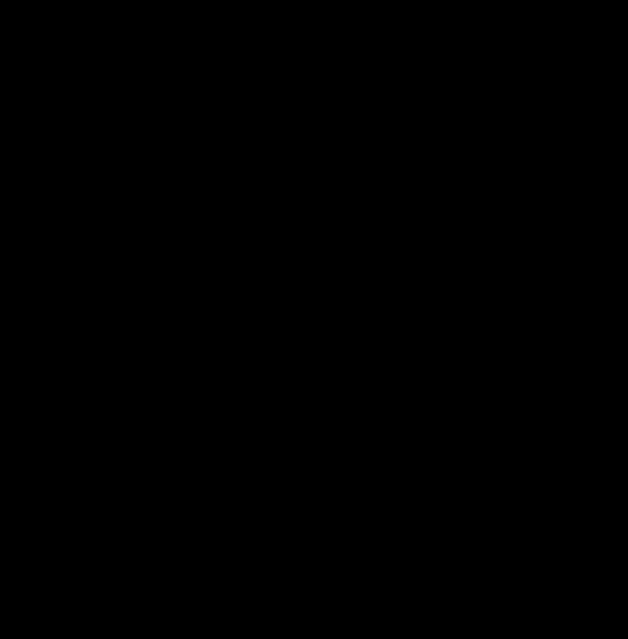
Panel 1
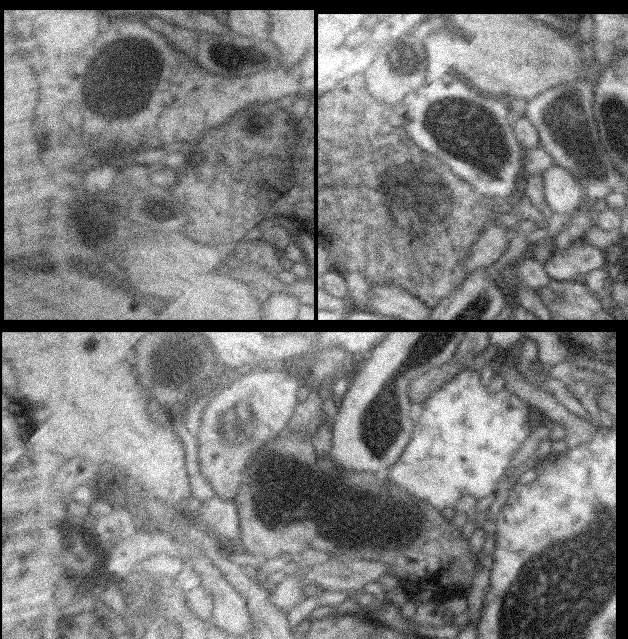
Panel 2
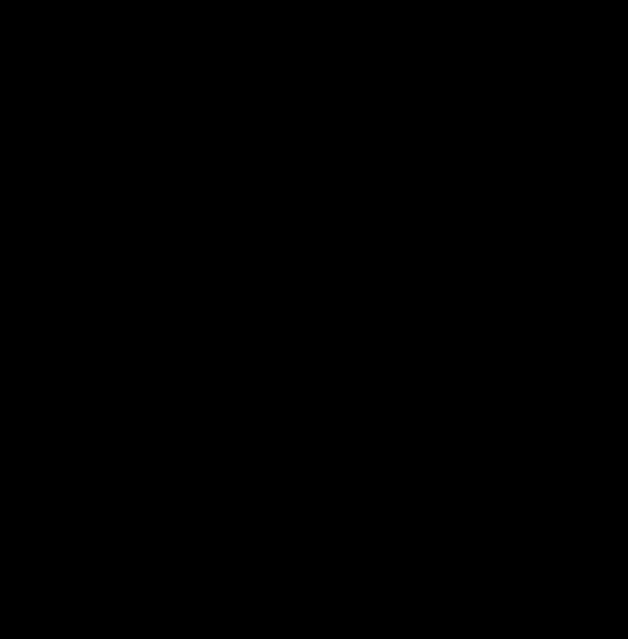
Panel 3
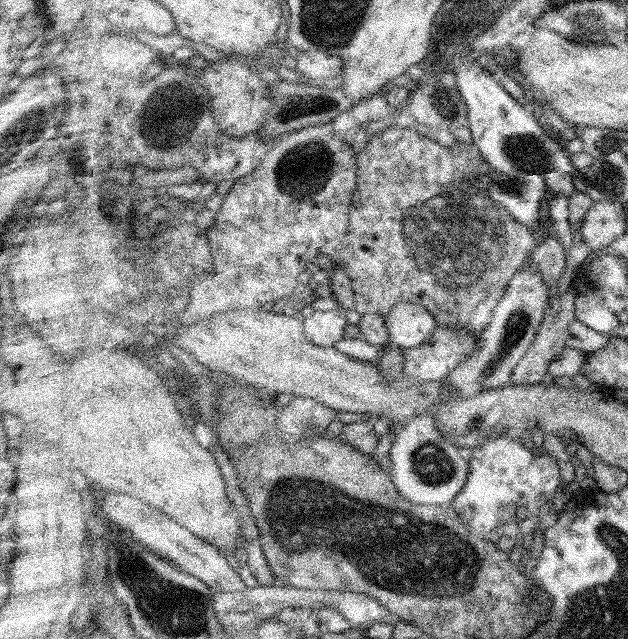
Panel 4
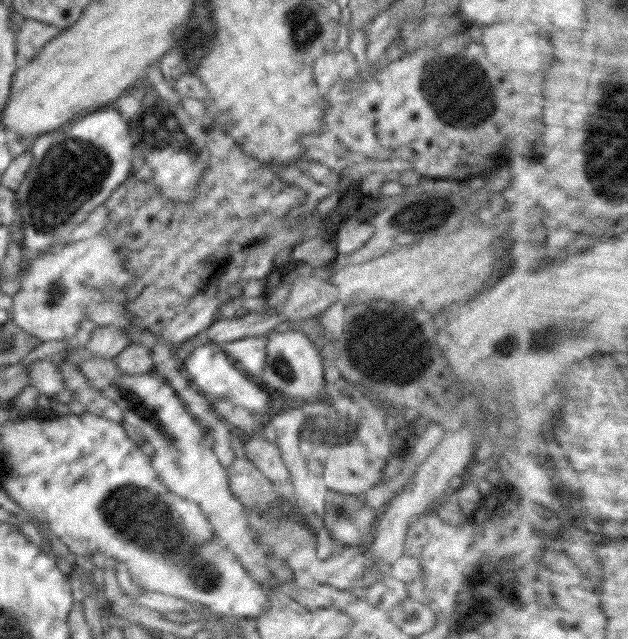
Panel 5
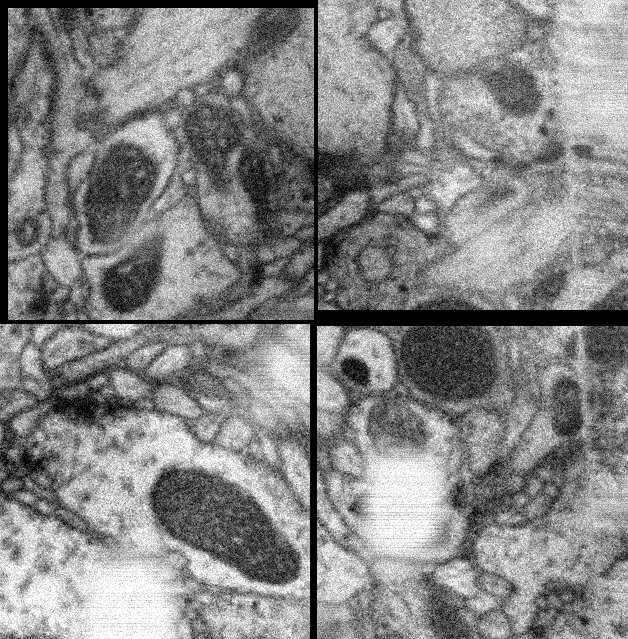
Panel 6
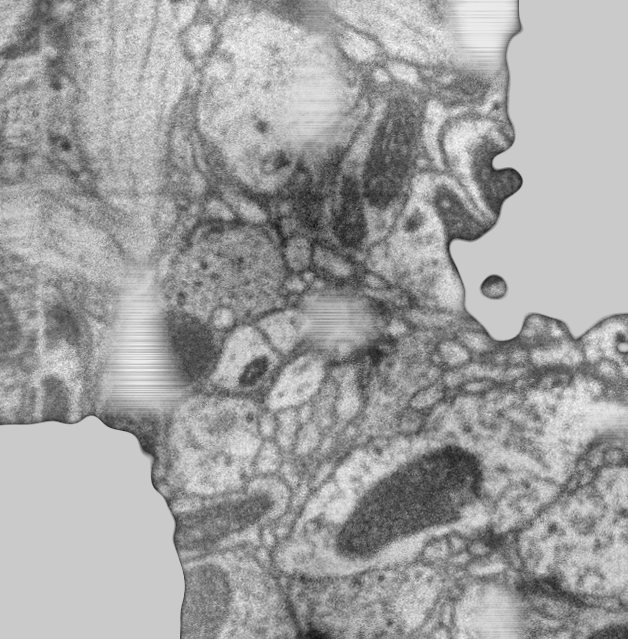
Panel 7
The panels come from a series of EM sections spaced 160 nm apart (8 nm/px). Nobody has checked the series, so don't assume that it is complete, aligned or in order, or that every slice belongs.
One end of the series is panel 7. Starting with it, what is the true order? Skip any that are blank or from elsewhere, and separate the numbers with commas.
7, 6, 5, 2, 4

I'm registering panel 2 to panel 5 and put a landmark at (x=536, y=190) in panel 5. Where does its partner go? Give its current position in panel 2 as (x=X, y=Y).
(x=41, y=185)

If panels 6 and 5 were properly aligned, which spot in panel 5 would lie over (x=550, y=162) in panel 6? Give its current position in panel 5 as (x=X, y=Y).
(x=499, y=169)

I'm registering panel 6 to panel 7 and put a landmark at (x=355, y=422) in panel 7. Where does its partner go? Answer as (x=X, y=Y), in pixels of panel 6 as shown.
(x=263, y=436)

